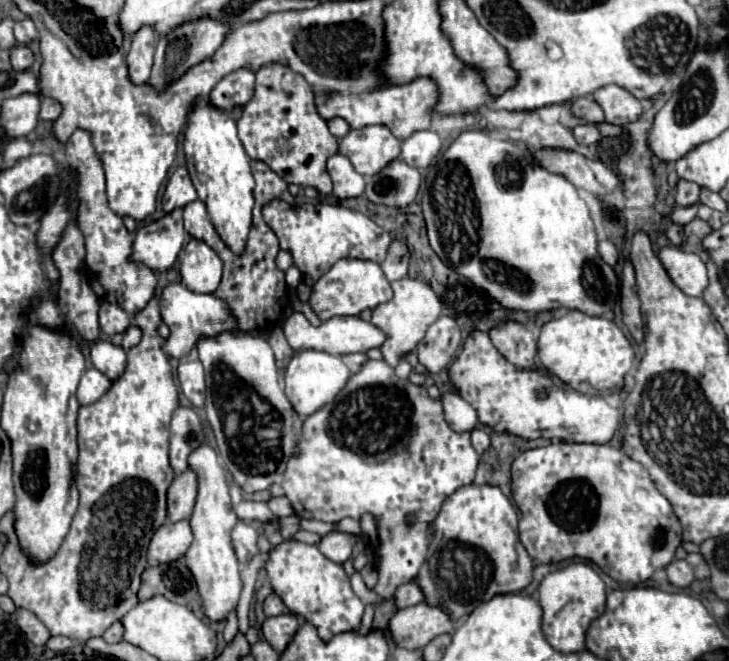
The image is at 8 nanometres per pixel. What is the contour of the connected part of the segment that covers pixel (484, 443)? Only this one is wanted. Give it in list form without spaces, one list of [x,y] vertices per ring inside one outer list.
[[[476,428],[476,430],[472,432],[472,446],[474,446],[474,450],[476,450],[478,454],[484,454],[484,452],[490,448],[490,436],[488,436],[488,432]]]

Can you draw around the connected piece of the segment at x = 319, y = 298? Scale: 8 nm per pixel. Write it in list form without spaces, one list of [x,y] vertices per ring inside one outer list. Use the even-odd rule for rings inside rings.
[[[344,258],[336,262],[312,288],[310,306],[316,312],[316,316],[324,322],[334,316],[358,316],[366,308],[376,308],[378,304],[384,304],[392,298],[390,282],[386,280],[384,272],[376,262],[370,260],[354,260]]]

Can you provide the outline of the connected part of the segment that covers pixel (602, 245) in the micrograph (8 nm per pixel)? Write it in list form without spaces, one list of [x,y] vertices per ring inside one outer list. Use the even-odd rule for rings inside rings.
[[[600,240],[598,242],[598,252],[600,252],[600,256],[602,256],[602,260],[606,264],[610,264],[610,266],[616,264],[618,254],[616,254],[616,248],[614,248],[614,244],[610,240]]]

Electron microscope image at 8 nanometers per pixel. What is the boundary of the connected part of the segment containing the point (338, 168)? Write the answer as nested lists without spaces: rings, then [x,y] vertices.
[[[334,154],[328,160],[328,174],[334,182],[332,196],[336,196],[338,200],[356,198],[364,192],[364,178],[354,170],[352,162],[346,156]]]

